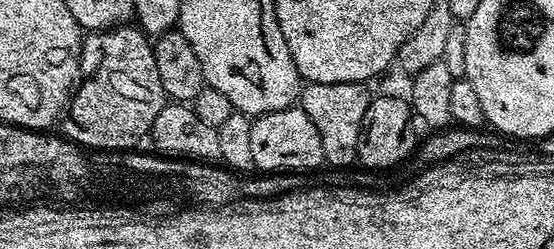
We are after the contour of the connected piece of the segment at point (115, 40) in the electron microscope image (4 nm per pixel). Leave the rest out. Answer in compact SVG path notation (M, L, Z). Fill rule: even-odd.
M122 26L120 28L114 28L104 33L102 40L105 41L101 44L101 61L98 62L97 69L94 70L93 77L91 77L90 80L82 79L80 83L76 85L75 91L67 105L67 116L70 116L70 118L73 119L73 124L67 125L63 132L64 135L74 144L82 145L89 150L133 150L138 147L137 143L139 143L144 136L146 139L146 137L152 133L155 117L159 115L159 110L163 110L163 106L167 102L167 97L163 90L163 82L159 82L159 70L155 67L153 46L150 37L142 32L140 27L137 26Z

